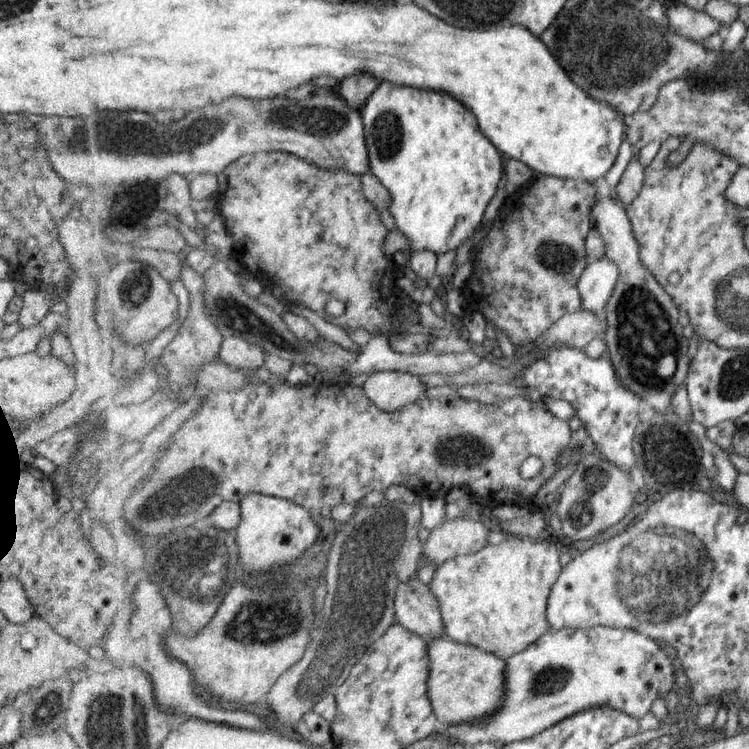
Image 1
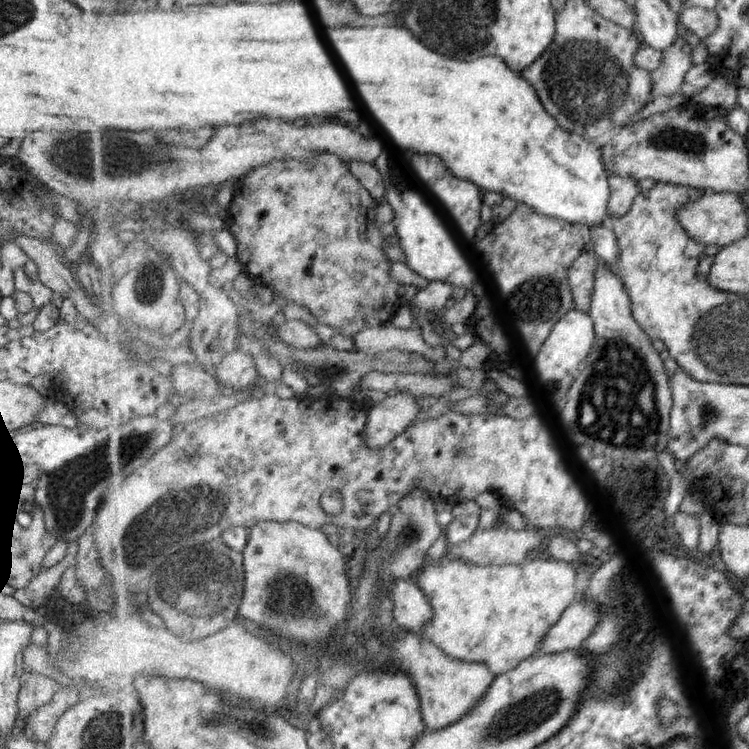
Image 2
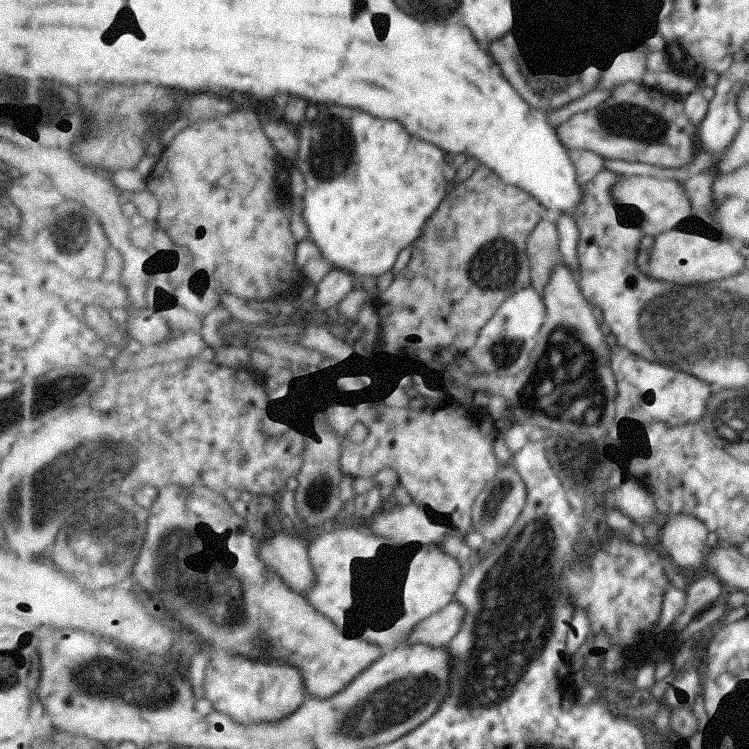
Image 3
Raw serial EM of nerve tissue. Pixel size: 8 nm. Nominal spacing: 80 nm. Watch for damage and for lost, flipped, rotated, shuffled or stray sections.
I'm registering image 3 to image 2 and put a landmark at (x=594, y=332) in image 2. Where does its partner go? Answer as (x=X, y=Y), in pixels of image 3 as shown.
(x=546, y=305)

